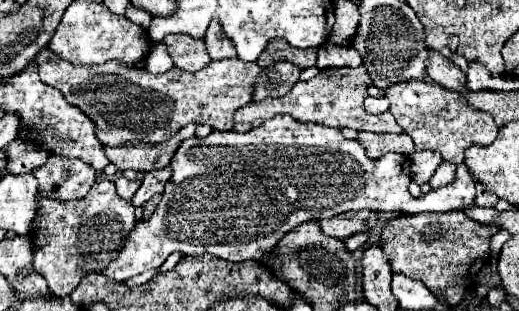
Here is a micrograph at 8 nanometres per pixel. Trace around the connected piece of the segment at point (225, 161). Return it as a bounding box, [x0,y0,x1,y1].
[104,115,474,281]

